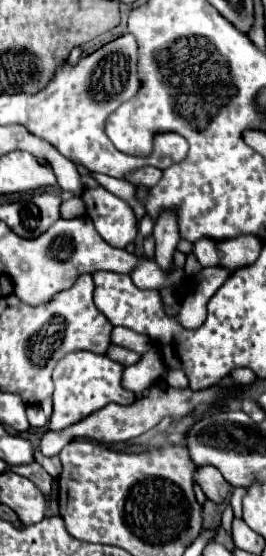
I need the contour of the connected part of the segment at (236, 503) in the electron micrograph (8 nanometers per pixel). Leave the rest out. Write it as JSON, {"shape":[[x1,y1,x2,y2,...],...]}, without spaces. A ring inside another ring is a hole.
{"shape":[[238,487,234,490,233,494,230,497,230,504,236,518,242,518,242,511,240,509,240,505,245,494,246,488]]}

